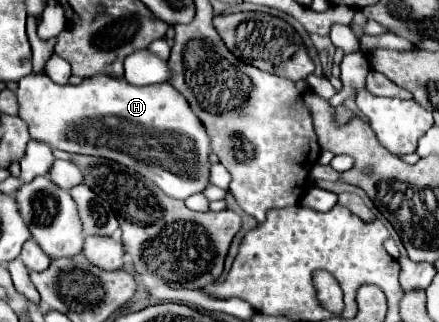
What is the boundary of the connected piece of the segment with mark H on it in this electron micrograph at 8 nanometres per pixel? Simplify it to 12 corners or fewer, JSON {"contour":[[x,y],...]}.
{"contour":[[19,81],[53,149],[113,159],[175,199],[209,185],[209,135],[171,83]]}

